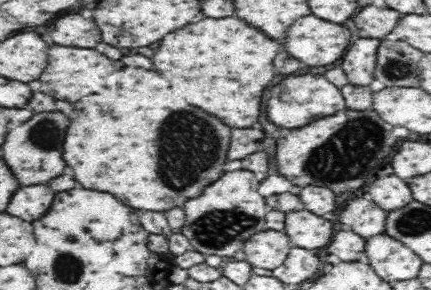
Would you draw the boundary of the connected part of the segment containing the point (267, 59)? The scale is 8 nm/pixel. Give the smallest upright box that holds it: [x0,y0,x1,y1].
[153,17,279,127]

